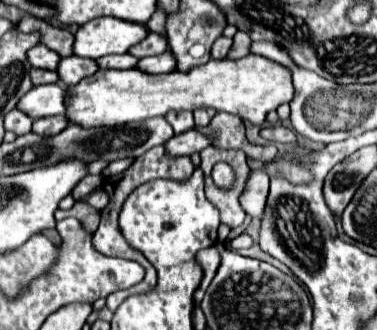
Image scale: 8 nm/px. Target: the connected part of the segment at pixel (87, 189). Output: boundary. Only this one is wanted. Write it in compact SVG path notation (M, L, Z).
M86 175L76 187L74 187L74 191L72 191L72 197L76 199L76 201L80 201L80 199L84 199L86 195L90 195L94 189L98 189L100 185L102 185L102 175Z

